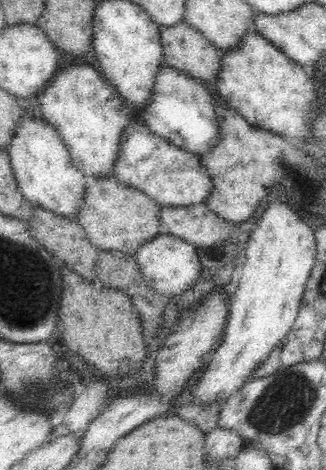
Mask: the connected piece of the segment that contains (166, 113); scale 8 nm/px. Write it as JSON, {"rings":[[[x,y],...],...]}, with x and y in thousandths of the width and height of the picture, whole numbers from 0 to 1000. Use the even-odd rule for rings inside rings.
{"rings":[[[500,138],[479,157],[469,196],[442,236],[436,257],[460,281],[592,330],[617,334],[641,326],[675,300],[681,285],[641,187],[571,153]]]}

